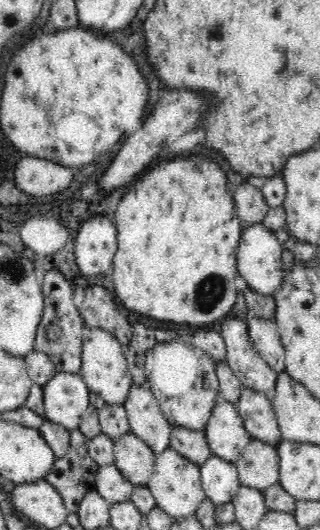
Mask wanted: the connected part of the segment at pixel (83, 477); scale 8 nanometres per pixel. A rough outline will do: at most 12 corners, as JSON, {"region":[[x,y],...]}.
{"region":[[70,431],[68,454],[55,461],[46,480],[77,513],[94,491],[99,466],[91,439]]}

